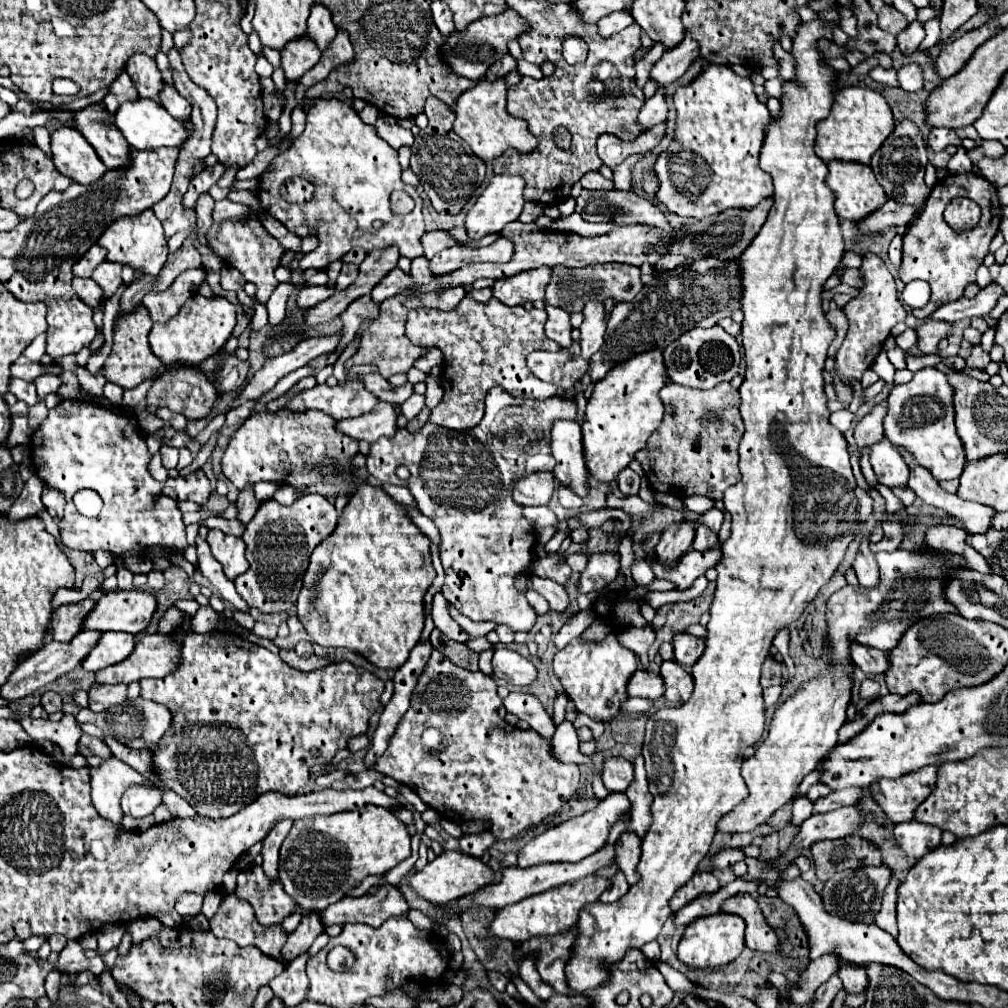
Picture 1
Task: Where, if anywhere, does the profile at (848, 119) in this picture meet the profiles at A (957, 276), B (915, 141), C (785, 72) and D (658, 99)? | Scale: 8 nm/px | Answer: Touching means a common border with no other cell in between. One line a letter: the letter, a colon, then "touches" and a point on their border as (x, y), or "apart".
A: apart
B: touches (883, 143)
C: apart
D: apart

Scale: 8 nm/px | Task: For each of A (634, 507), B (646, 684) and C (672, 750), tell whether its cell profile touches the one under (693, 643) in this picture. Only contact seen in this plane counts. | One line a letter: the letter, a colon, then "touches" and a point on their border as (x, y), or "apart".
A: apart
B: apart
C: touches (701, 655)

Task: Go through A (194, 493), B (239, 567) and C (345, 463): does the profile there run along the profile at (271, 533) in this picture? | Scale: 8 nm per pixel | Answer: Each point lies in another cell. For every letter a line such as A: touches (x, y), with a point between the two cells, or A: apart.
A: apart
B: touches (246, 558)
C: touches (318, 495)

